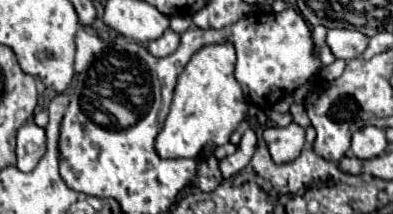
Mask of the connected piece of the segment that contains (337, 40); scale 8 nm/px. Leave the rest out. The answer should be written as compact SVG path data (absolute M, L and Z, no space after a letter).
M331 28L327 32L327 46L335 54L335 58L351 60L359 58L367 48L369 38L359 30L345 30L345 28Z

